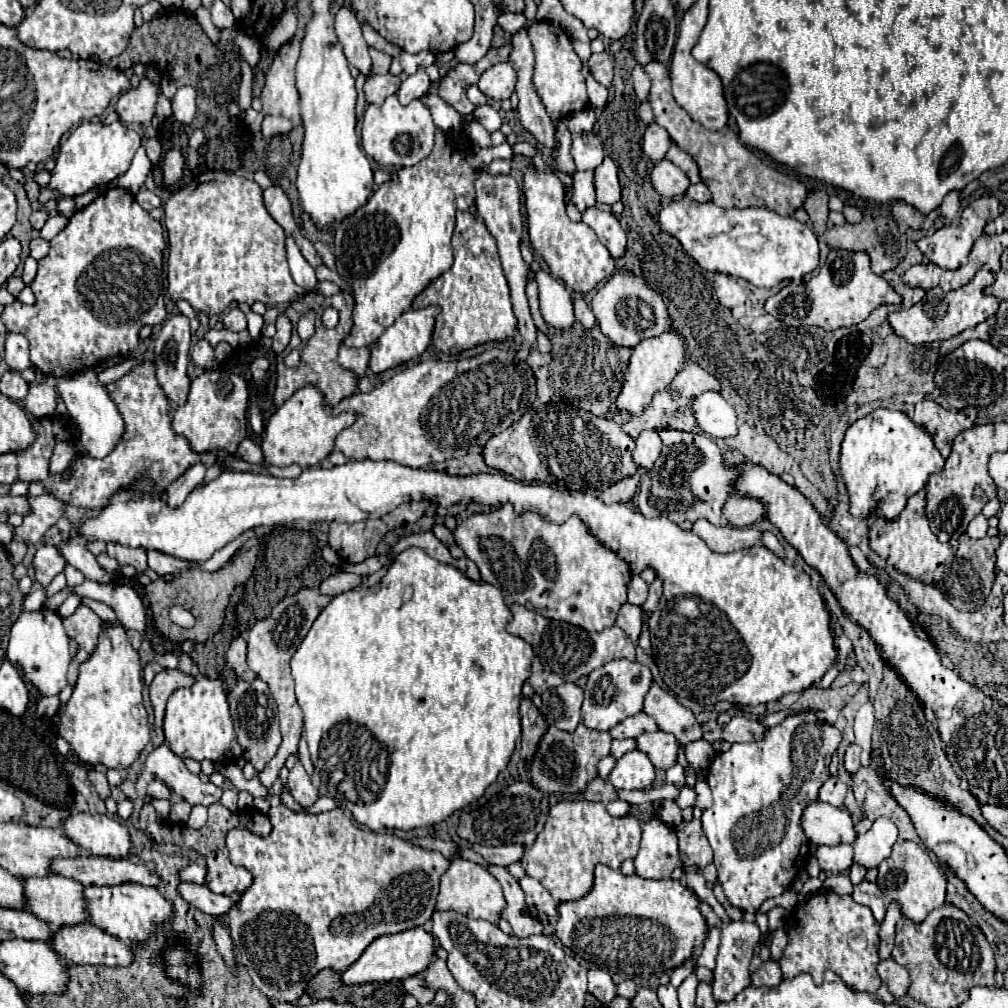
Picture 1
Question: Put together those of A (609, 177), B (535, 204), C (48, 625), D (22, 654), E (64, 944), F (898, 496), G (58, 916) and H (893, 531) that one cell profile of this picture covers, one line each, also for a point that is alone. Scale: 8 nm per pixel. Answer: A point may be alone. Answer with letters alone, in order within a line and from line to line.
A
B
C D
E
F
G
H

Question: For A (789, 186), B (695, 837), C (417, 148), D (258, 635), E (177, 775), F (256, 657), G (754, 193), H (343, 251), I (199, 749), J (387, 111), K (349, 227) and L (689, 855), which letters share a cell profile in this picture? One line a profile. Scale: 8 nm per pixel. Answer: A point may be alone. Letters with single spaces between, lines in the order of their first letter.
A G
B L
C J
D F
E
H K
I

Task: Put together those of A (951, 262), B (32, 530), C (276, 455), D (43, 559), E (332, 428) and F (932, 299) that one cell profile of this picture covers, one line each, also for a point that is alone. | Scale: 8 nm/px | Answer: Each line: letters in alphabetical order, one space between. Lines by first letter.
A
B
C E
D
F

